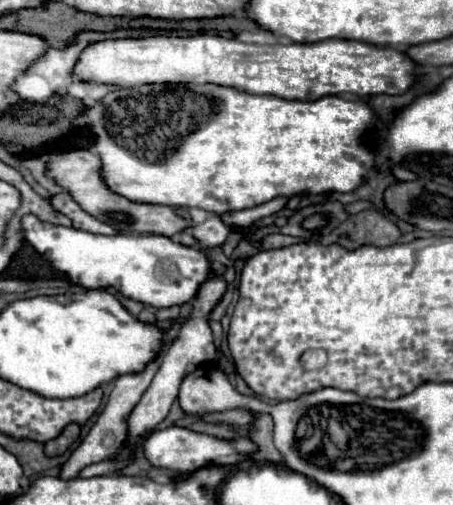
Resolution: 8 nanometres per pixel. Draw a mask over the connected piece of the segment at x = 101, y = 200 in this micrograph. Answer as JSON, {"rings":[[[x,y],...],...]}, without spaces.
{"rings":[[[71,149],[71,151],[59,151],[59,153],[49,153],[49,161],[47,161],[47,177],[51,177],[59,187],[63,187],[75,201],[77,205],[87,211],[89,215],[93,215],[95,219],[117,227],[119,231],[129,231],[129,235],[147,235],[147,233],[155,233],[155,235],[165,235],[171,237],[179,231],[185,231],[187,227],[191,227],[191,221],[179,217],[175,213],[173,207],[167,205],[147,205],[147,203],[133,203],[127,201],[121,195],[115,195],[107,189],[107,185],[103,183],[101,175],[99,175],[99,157],[87,149]]]}

